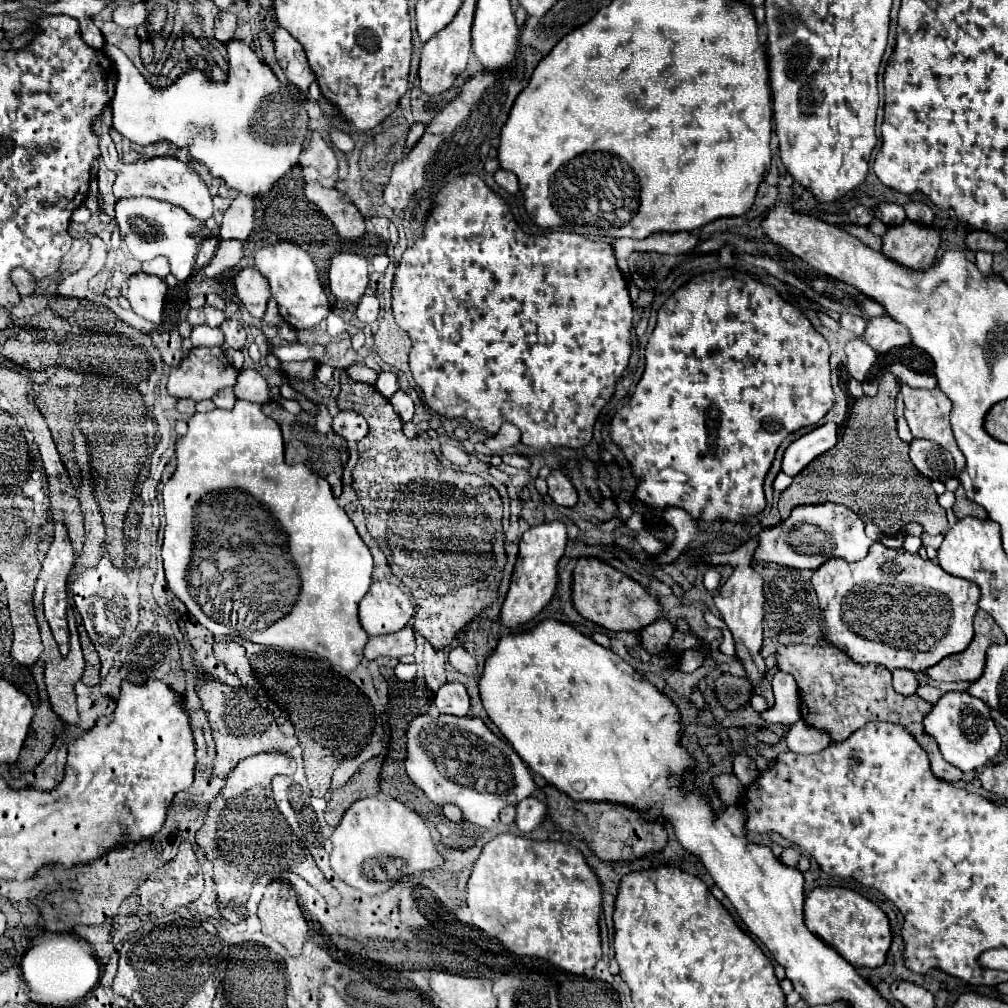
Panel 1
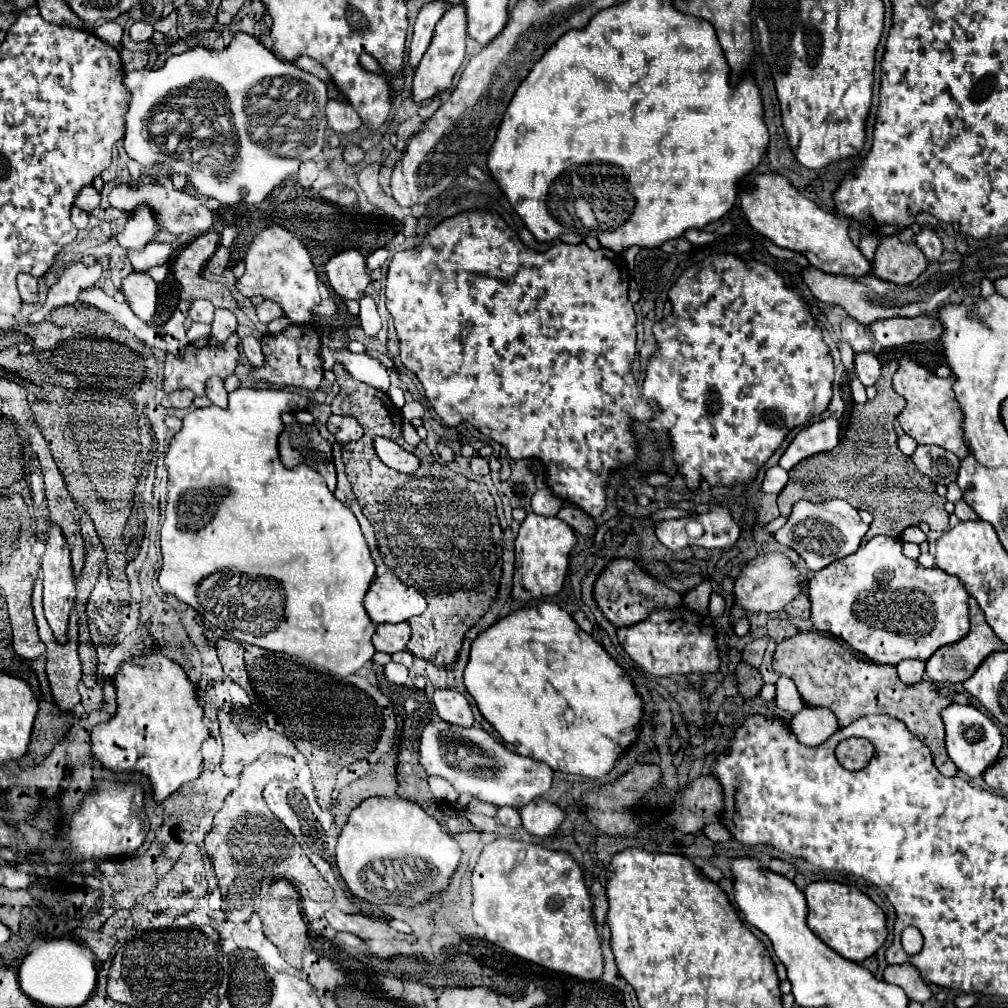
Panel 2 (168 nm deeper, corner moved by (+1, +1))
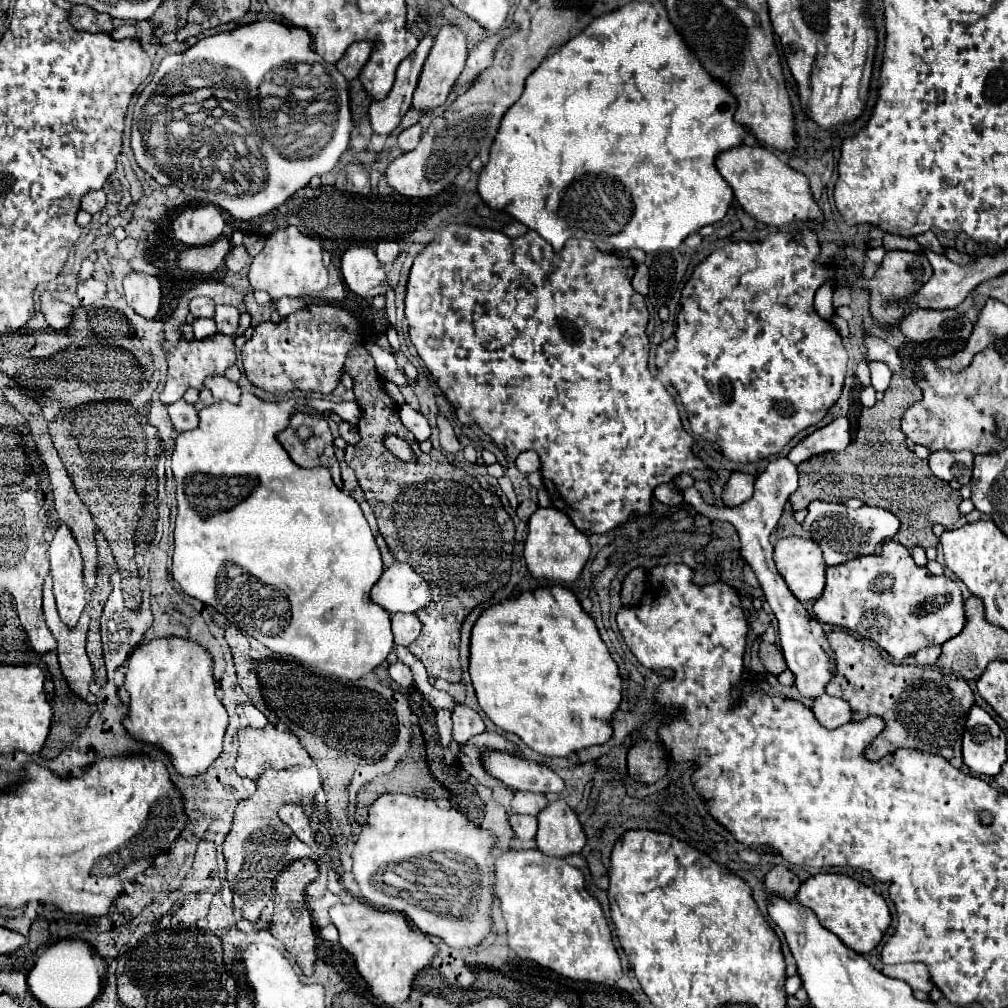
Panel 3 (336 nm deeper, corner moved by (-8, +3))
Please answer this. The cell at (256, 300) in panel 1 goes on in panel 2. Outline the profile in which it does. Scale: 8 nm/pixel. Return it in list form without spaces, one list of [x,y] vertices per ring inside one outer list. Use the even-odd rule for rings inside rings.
[[[264,301],[262,305],[258,305],[258,307],[256,307],[256,313],[258,313],[258,319],[260,319],[262,323],[270,323],[272,319],[284,315],[284,313],[280,311],[280,307],[276,307],[276,303],[272,303],[272,301]]]

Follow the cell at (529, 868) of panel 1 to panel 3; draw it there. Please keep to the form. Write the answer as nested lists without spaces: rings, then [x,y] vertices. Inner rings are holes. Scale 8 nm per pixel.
[[[537,849],[507,851],[495,861],[495,893],[501,901],[503,919],[507,923],[509,947],[527,961],[535,961],[567,979],[586,981],[614,987],[615,981],[623,975],[619,955],[615,951],[611,931],[603,909],[595,897],[585,891],[583,873],[557,857],[541,857]]]

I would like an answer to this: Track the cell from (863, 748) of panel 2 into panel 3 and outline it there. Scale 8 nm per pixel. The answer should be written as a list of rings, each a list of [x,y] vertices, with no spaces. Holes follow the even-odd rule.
[[[831,631],[827,637],[837,661],[837,675],[827,685],[827,693],[851,705],[853,721],[861,721],[869,715],[879,715],[885,721],[885,729],[869,745],[869,759],[879,759],[907,747],[941,755],[949,759],[953,767],[963,765],[961,737],[969,709],[975,705],[975,695],[965,679],[941,673],[935,667],[895,665],[883,659],[867,641],[847,635],[847,631]]]

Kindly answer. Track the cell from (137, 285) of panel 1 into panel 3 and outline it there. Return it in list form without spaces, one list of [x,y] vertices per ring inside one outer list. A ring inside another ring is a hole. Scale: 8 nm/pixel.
[[[129,273],[123,279],[123,297],[133,313],[139,313],[145,319],[153,319],[161,305],[161,287],[157,277],[147,273]]]

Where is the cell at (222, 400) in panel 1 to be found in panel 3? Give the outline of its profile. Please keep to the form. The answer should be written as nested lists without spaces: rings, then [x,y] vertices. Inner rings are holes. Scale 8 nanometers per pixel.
[[[213,375],[213,377],[207,377],[205,379],[205,387],[213,393],[213,397],[219,401],[219,399],[225,399],[229,403],[237,403],[239,401],[239,395],[241,395],[241,389],[237,383],[229,381],[227,377],[221,377],[221,375]]]

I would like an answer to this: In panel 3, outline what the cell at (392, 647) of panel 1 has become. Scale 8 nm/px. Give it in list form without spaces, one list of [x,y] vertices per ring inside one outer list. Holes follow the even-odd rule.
[[[395,613],[391,615],[391,621],[393,621],[395,645],[407,647],[421,633],[421,621],[417,619],[415,613]]]

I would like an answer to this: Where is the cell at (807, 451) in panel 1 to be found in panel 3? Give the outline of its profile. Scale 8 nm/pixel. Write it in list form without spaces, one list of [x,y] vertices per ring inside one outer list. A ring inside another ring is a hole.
[[[845,417],[833,419],[829,425],[817,429],[803,441],[799,441],[791,451],[789,451],[789,461],[799,465],[801,461],[807,461],[813,455],[827,453],[827,451],[843,451],[849,445],[849,421]]]

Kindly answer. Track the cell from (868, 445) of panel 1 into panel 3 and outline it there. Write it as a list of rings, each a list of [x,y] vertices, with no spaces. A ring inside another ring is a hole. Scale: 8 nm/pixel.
[[[905,369],[901,377],[893,377],[881,401],[861,411],[859,433],[843,453],[821,453],[799,465],[799,487],[789,497],[793,511],[807,509],[815,499],[843,503],[855,497],[867,505],[891,509],[891,513],[901,517],[901,533],[897,533],[895,543],[901,543],[907,551],[915,547],[937,547],[939,539],[933,535],[933,525],[941,523],[951,527],[959,519],[959,503],[963,497],[949,483],[933,477],[927,461],[919,459],[905,445],[905,435],[899,427],[901,417],[907,407],[923,397],[921,389],[909,379],[909,369]]]

